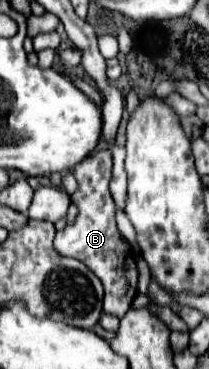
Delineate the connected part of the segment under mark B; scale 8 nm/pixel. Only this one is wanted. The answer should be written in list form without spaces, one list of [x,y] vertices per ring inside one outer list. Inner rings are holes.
[[[97,150],[73,168],[79,190],[71,196],[71,200],[77,204],[79,214],[73,224],[67,224],[61,232],[57,232],[55,250],[61,256],[81,260],[97,274],[97,278],[105,286],[103,312],[121,318],[131,308],[131,302],[137,294],[137,266],[129,242],[119,234],[115,224],[115,202],[109,192],[111,166],[111,150]]]

